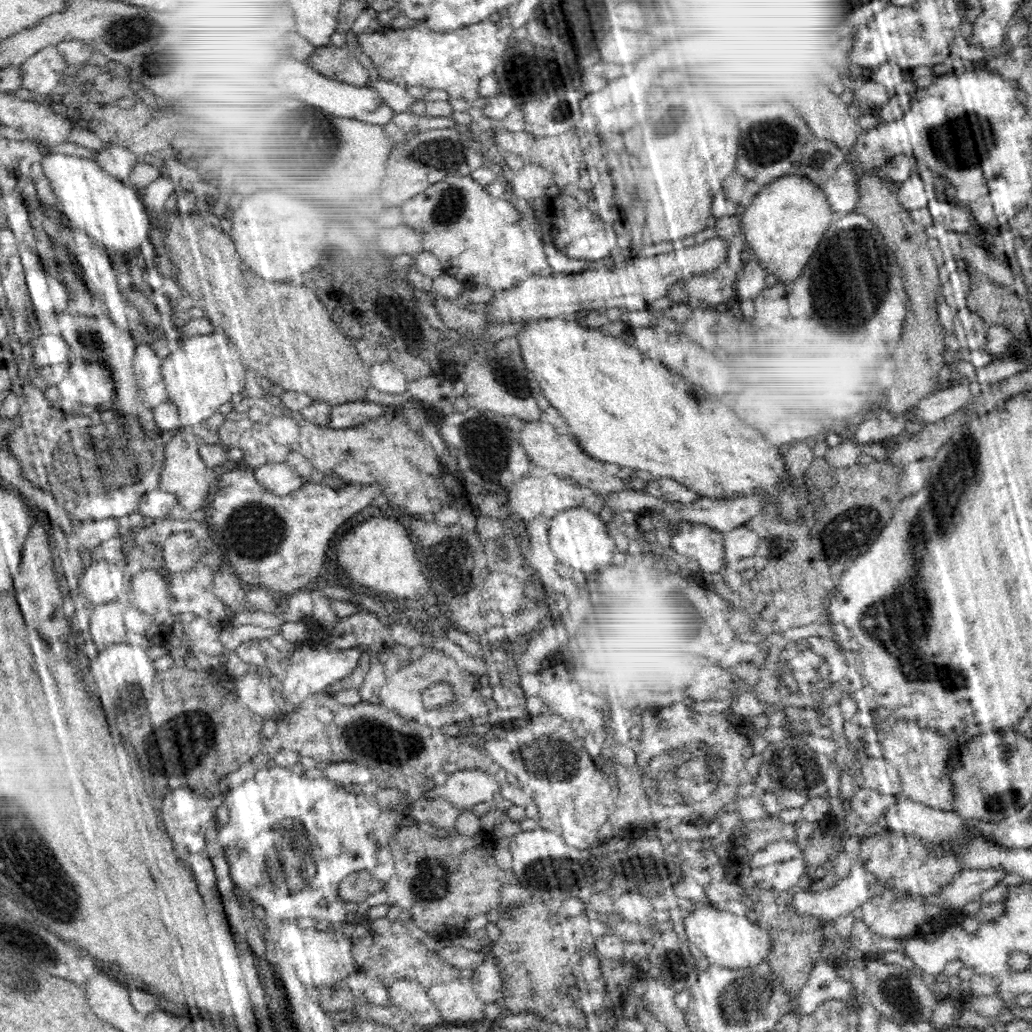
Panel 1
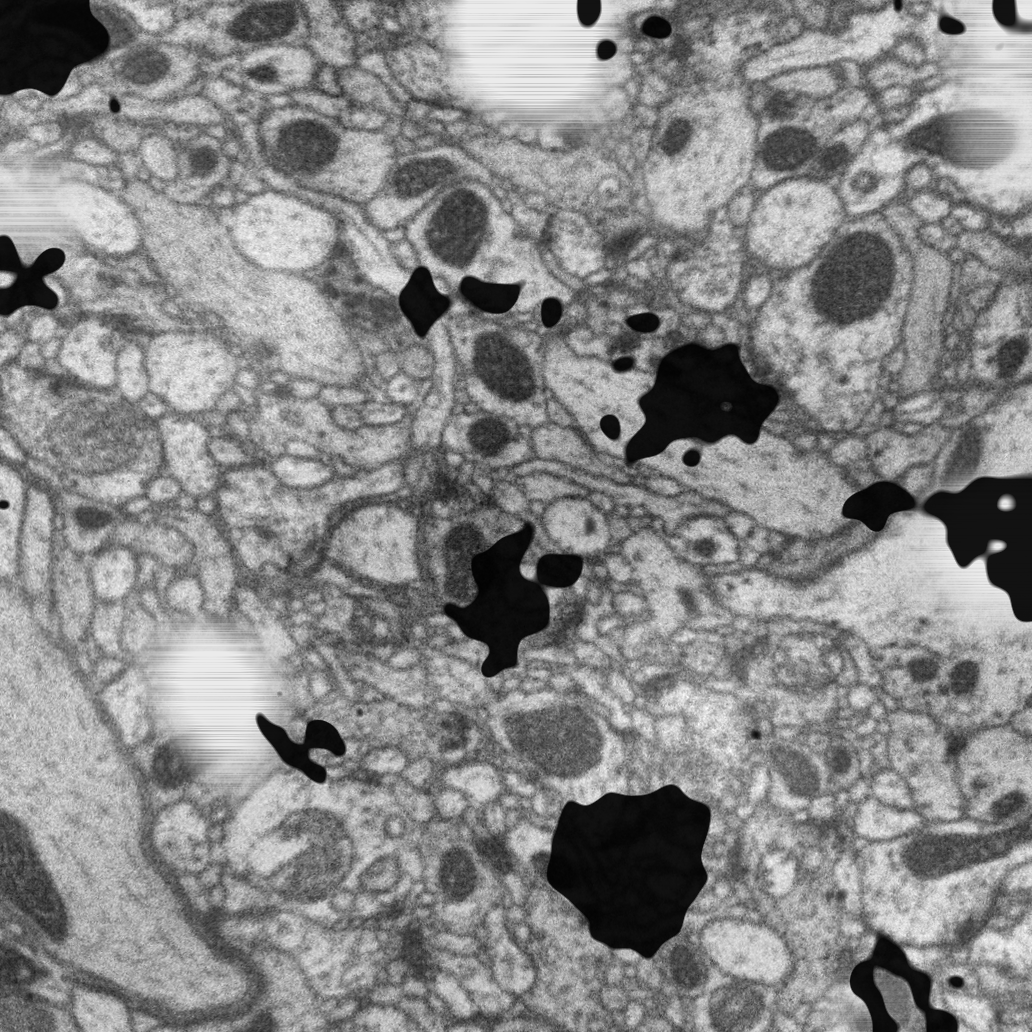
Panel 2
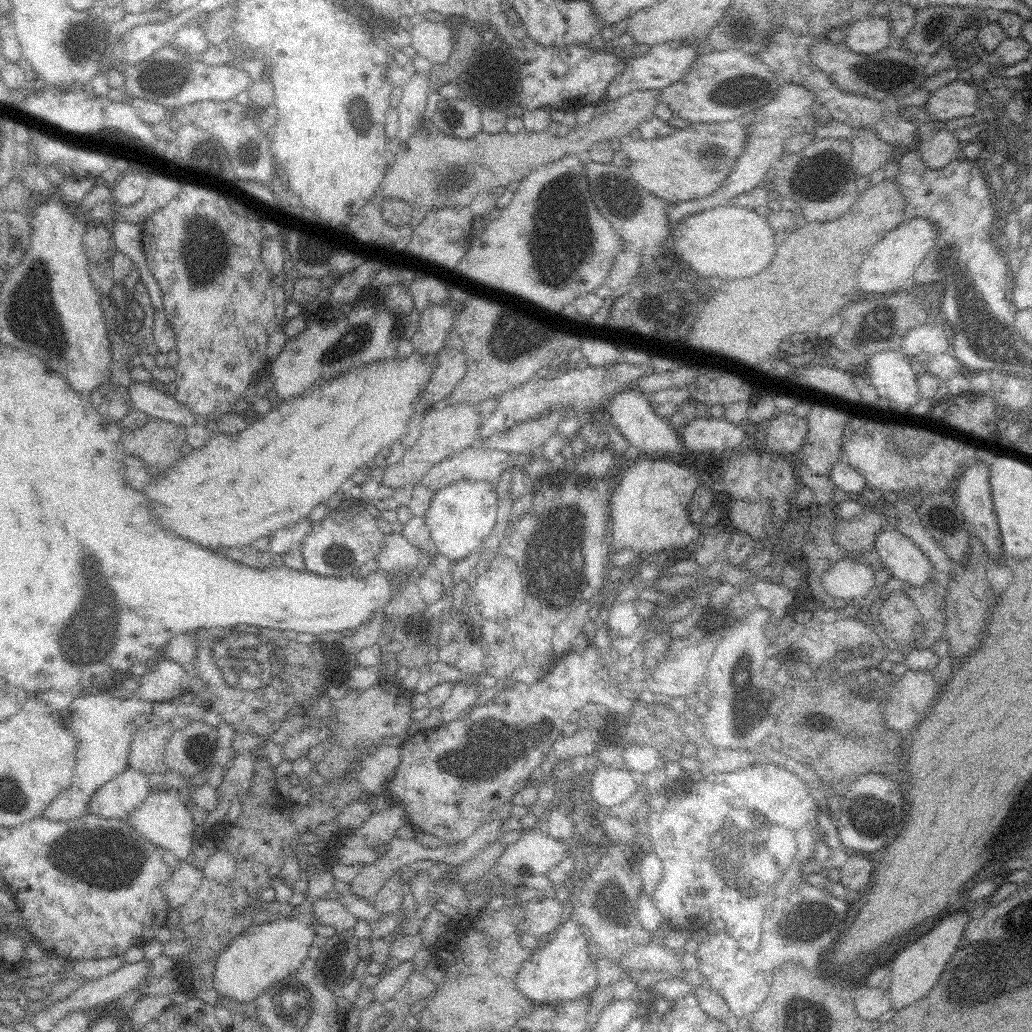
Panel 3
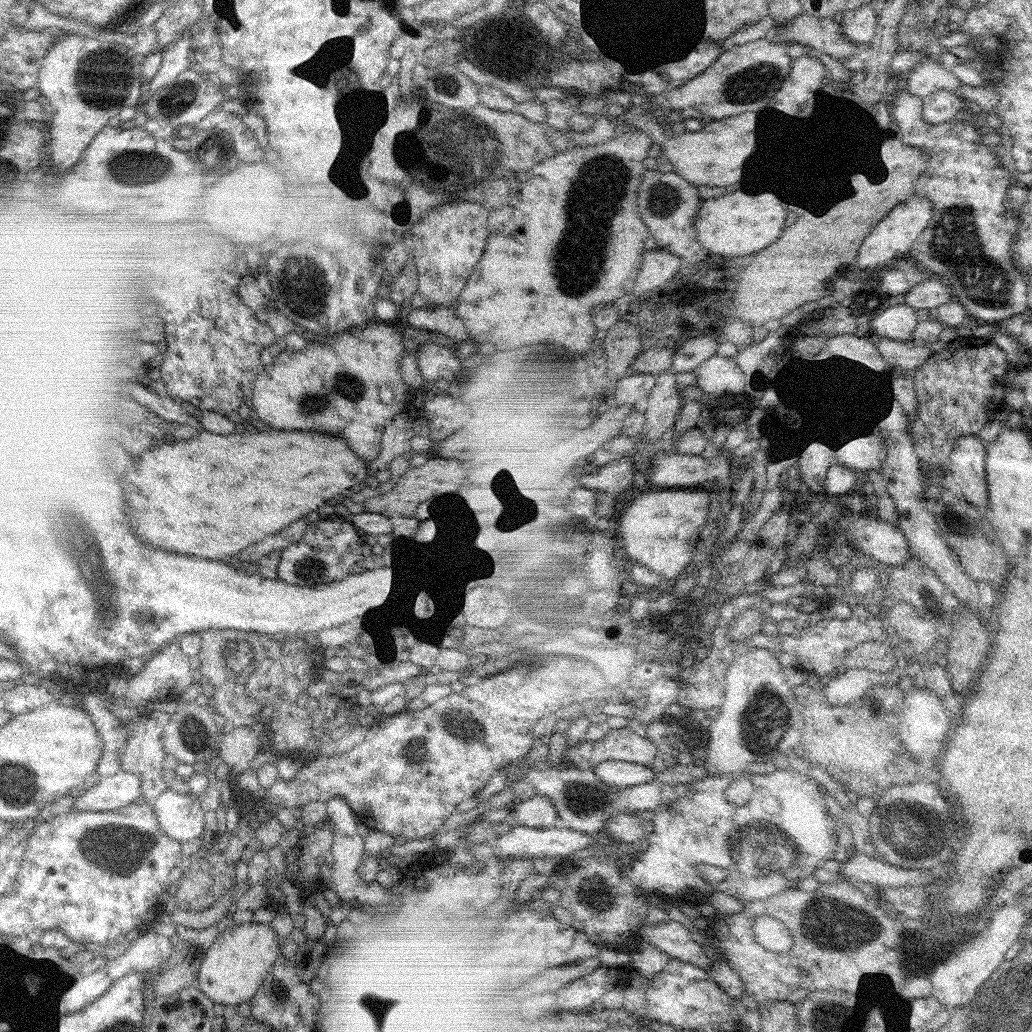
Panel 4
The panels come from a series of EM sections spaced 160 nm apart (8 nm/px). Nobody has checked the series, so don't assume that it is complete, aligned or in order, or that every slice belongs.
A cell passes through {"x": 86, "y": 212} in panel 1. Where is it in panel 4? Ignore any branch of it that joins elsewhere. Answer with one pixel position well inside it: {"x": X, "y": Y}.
{"x": 891, "y": 237}

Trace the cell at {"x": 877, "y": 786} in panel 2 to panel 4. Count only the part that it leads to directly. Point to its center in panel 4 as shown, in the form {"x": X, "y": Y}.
{"x": 112, "y": 793}

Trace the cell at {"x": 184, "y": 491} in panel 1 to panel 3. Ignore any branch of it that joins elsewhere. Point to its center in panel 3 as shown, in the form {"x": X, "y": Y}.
{"x": 825, "y": 424}

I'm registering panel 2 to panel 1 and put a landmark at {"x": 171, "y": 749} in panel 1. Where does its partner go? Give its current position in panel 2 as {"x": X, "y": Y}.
{"x": 176, "y": 766}

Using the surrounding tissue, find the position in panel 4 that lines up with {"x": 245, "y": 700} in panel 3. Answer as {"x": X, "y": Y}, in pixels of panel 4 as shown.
{"x": 233, "y": 699}

